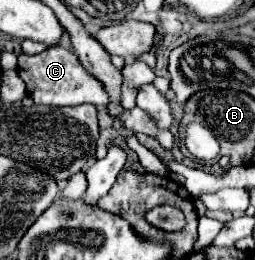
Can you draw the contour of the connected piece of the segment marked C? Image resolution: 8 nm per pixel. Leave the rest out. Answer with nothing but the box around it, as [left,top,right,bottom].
[18,46,108,106]

